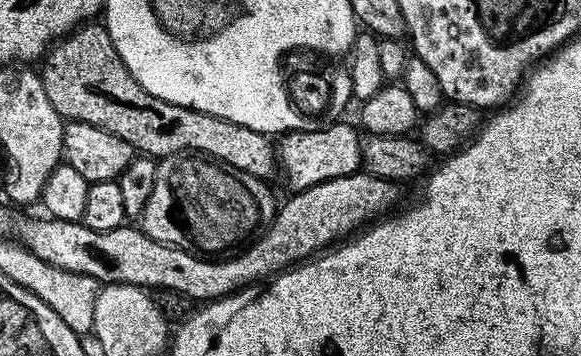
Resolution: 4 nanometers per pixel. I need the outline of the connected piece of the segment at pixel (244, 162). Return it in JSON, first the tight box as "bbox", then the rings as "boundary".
{"bbox":[41,22,277,178],"boundary":[[[88,22],[80,24],[74,32],[67,33],[61,40],[55,41],[50,48],[47,49],[42,57],[41,75],[43,85],[45,86],[45,95],[49,97],[49,102],[53,102],[53,110],[57,110],[57,114],[63,117],[64,121],[80,120],[89,126],[97,126],[97,130],[109,130],[109,134],[117,134],[117,138],[121,138],[125,142],[129,142],[129,146],[135,148],[136,153],[152,158],[162,158],[165,156],[177,156],[180,154],[202,154],[204,157],[210,158],[221,164],[228,164],[241,170],[245,174],[253,174],[260,178],[268,178],[267,176],[276,175],[277,172],[277,148],[273,143],[272,137],[266,132],[258,132],[257,130],[249,130],[249,126],[241,126],[237,122],[229,122],[225,118],[217,118],[210,116],[204,112],[198,112],[192,108],[185,106],[177,106],[173,102],[165,102],[161,98],[157,98],[153,94],[149,94],[145,90],[145,86],[141,86],[141,82],[137,82],[137,78],[133,78],[133,74],[129,74],[129,70],[125,66],[125,62],[121,62],[121,54],[117,54],[117,50],[113,46],[113,38],[109,38],[106,27],[99,22]]]}

